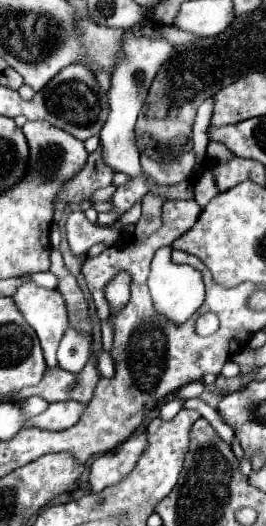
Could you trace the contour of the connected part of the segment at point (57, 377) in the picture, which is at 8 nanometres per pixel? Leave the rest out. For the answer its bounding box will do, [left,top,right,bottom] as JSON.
[17,342,99,404]

